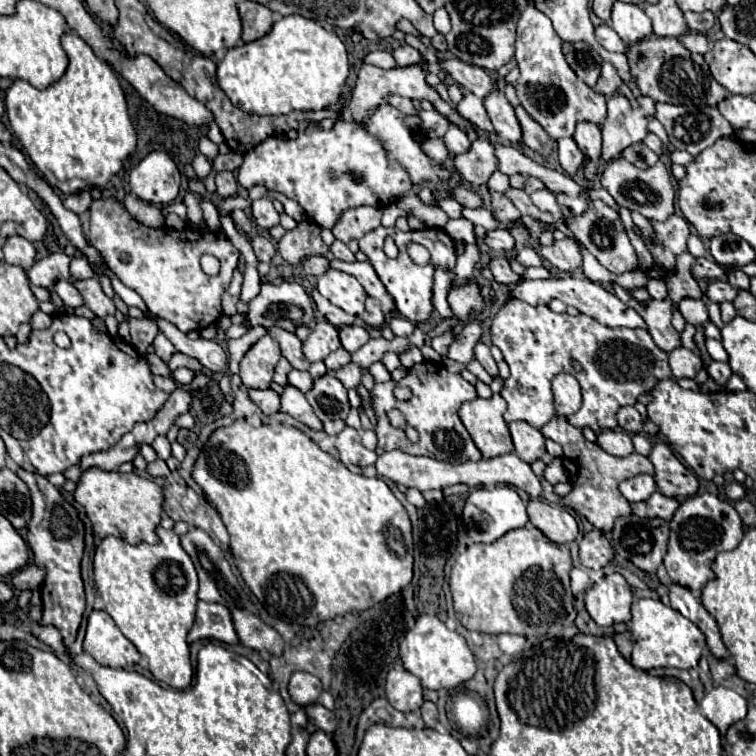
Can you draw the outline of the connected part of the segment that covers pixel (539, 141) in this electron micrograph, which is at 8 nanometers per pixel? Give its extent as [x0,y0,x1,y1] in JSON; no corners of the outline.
[516,107,554,157]

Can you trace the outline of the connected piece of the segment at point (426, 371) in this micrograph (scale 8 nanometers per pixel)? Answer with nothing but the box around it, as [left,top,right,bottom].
[374,361,482,463]

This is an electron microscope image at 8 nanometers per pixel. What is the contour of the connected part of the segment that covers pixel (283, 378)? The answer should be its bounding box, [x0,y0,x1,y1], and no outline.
[274,357,292,387]

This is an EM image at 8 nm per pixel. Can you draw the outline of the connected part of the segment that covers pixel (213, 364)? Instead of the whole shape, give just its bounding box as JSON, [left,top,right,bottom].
[152,317,226,371]

